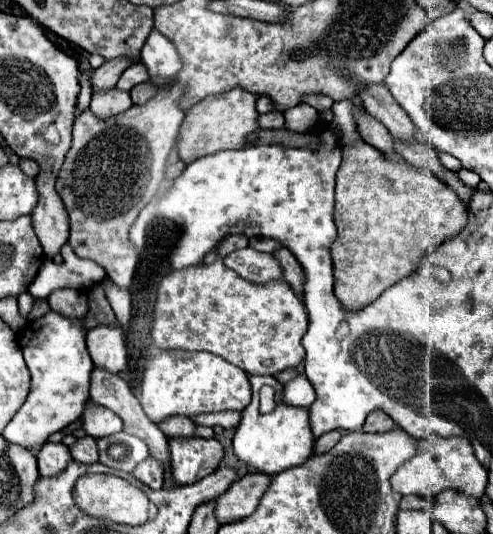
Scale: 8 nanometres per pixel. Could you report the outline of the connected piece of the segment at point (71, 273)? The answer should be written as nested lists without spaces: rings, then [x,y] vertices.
[[[68,243],[62,247],[60,253],[62,253],[64,261],[60,265],[54,261],[44,261],[36,279],[28,287],[28,291],[34,299],[45,299],[54,289],[62,289],[62,287],[86,291],[106,279],[104,267],[100,267],[94,261],[80,259]]]

